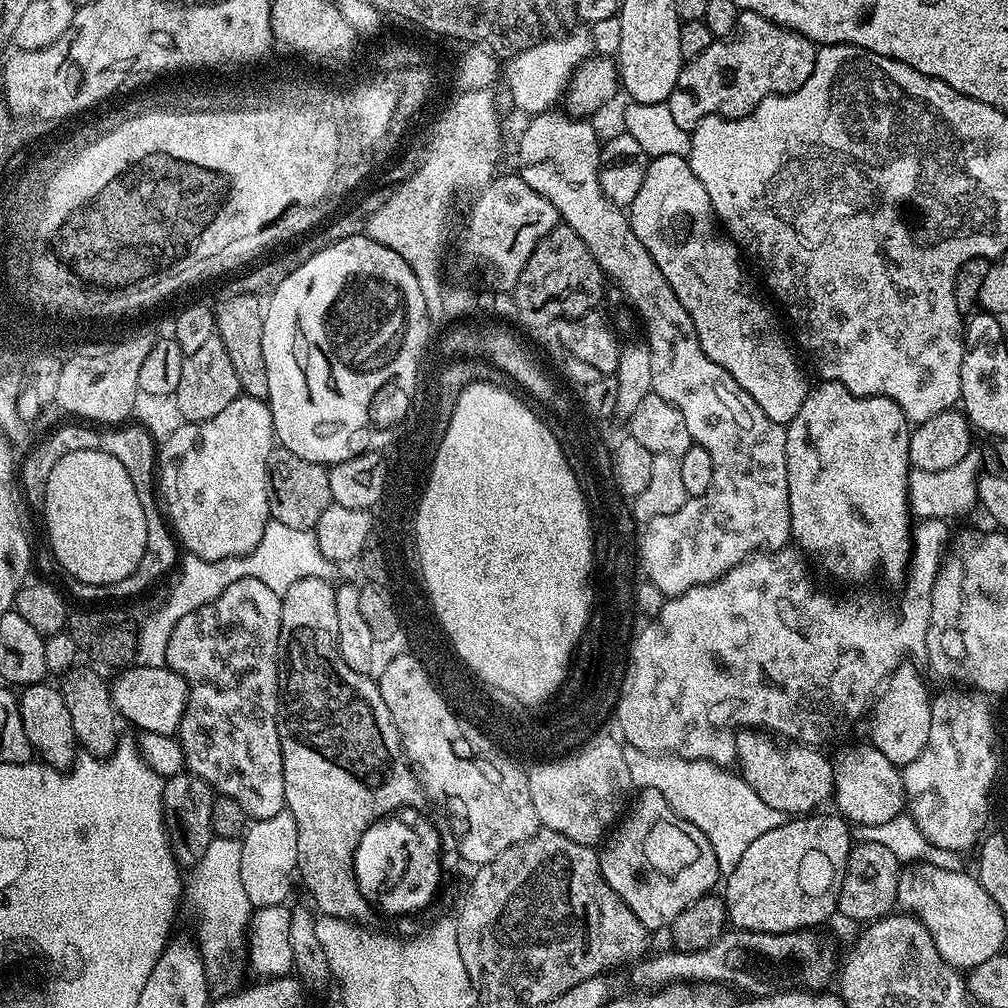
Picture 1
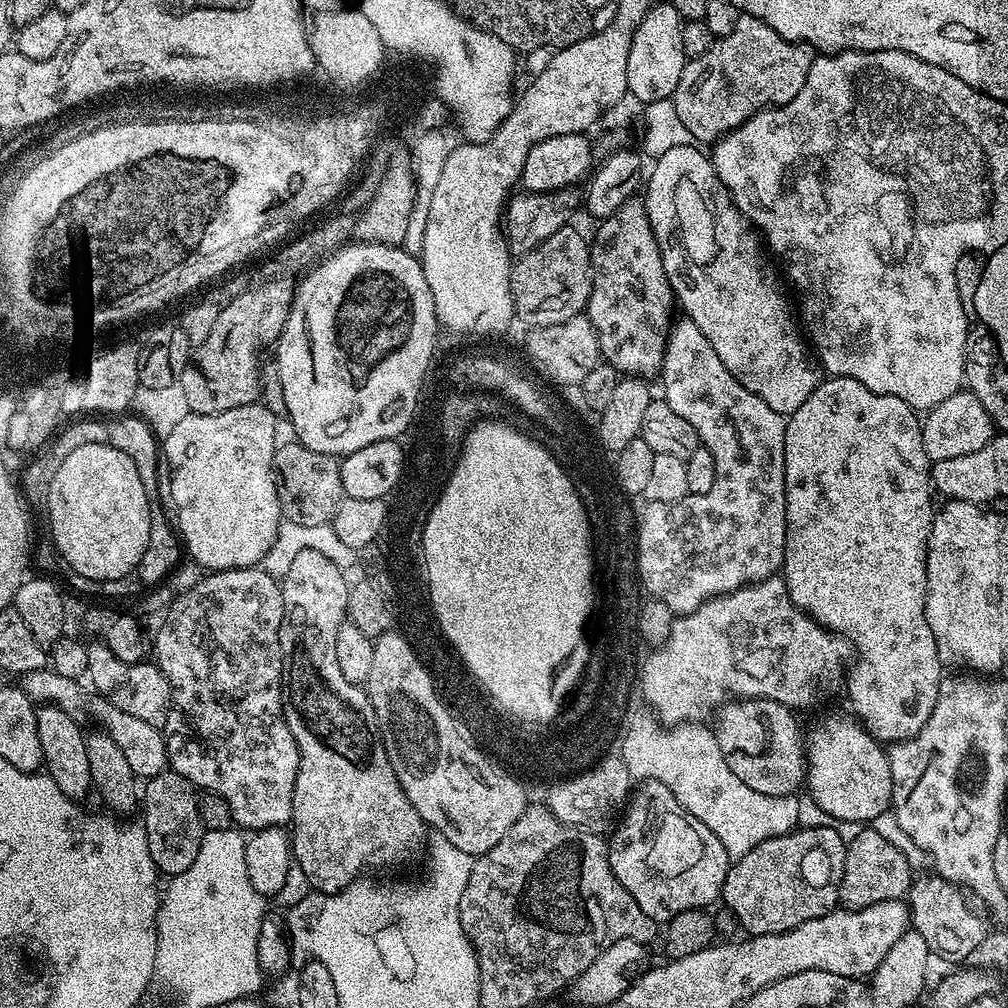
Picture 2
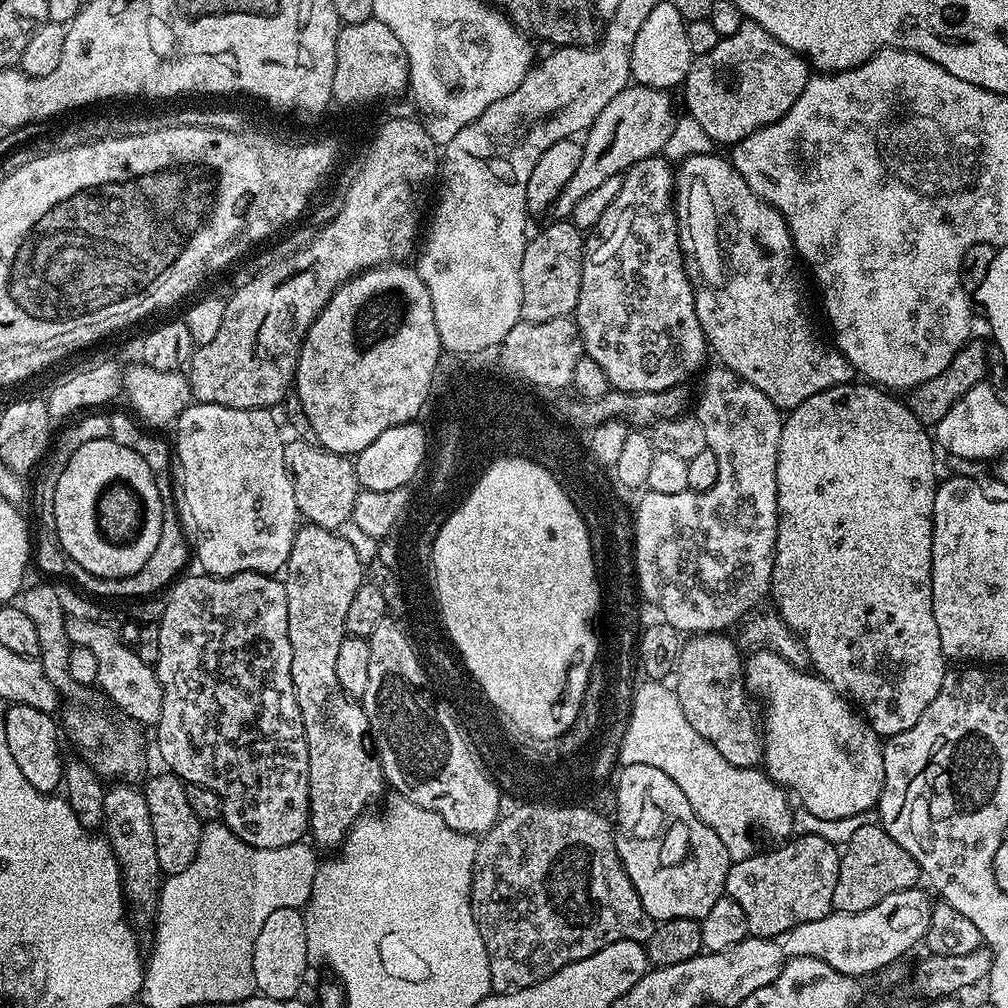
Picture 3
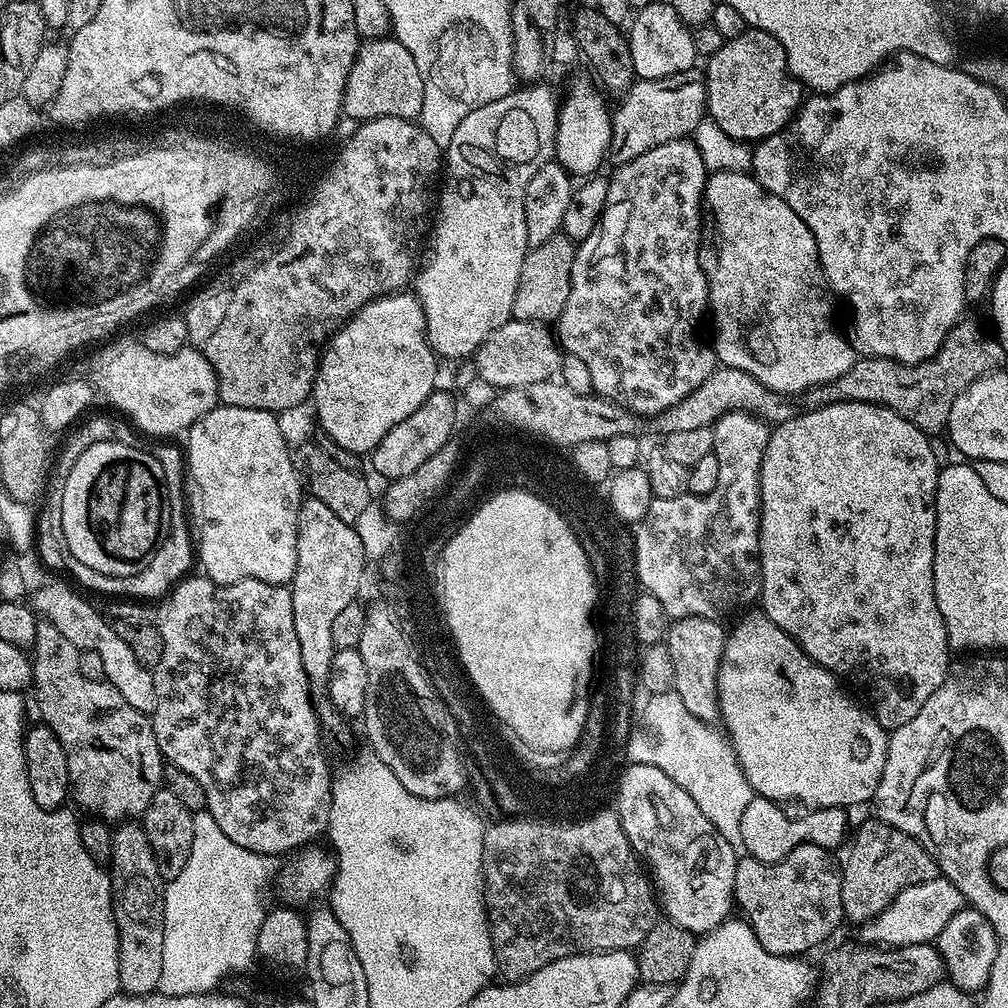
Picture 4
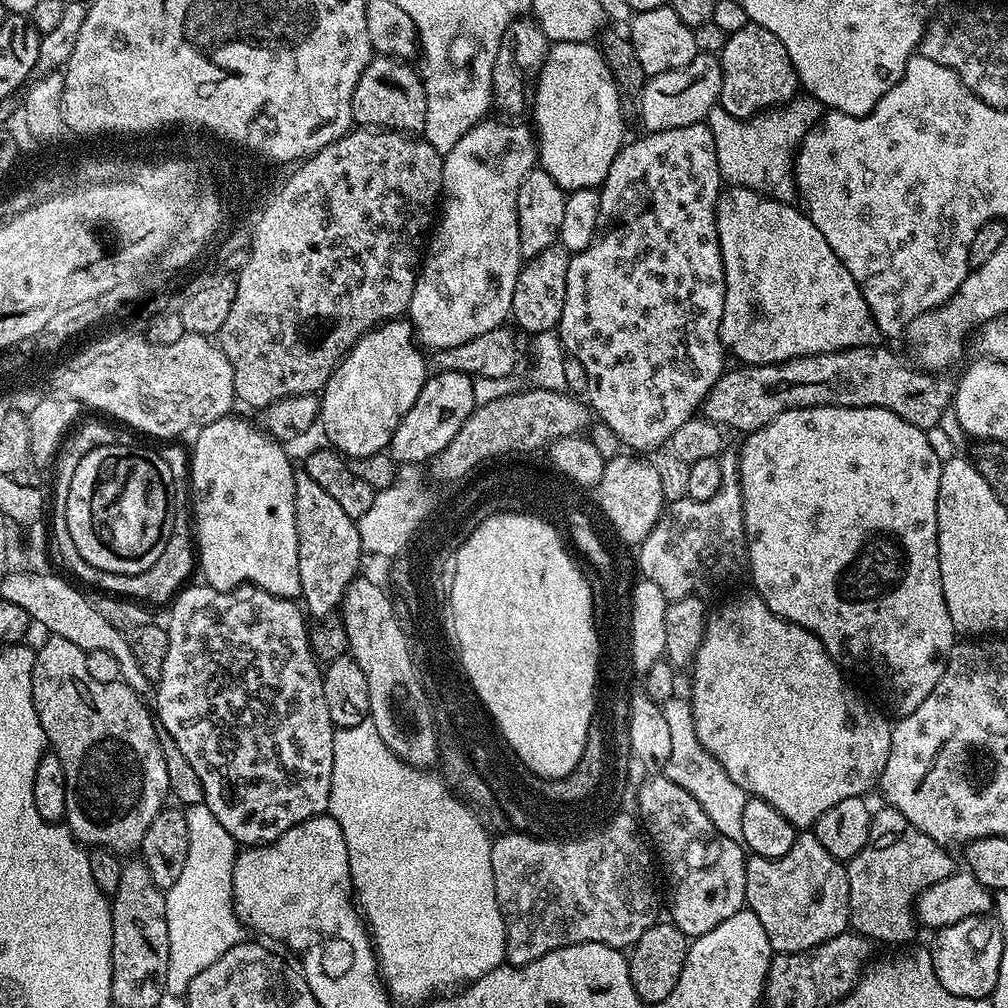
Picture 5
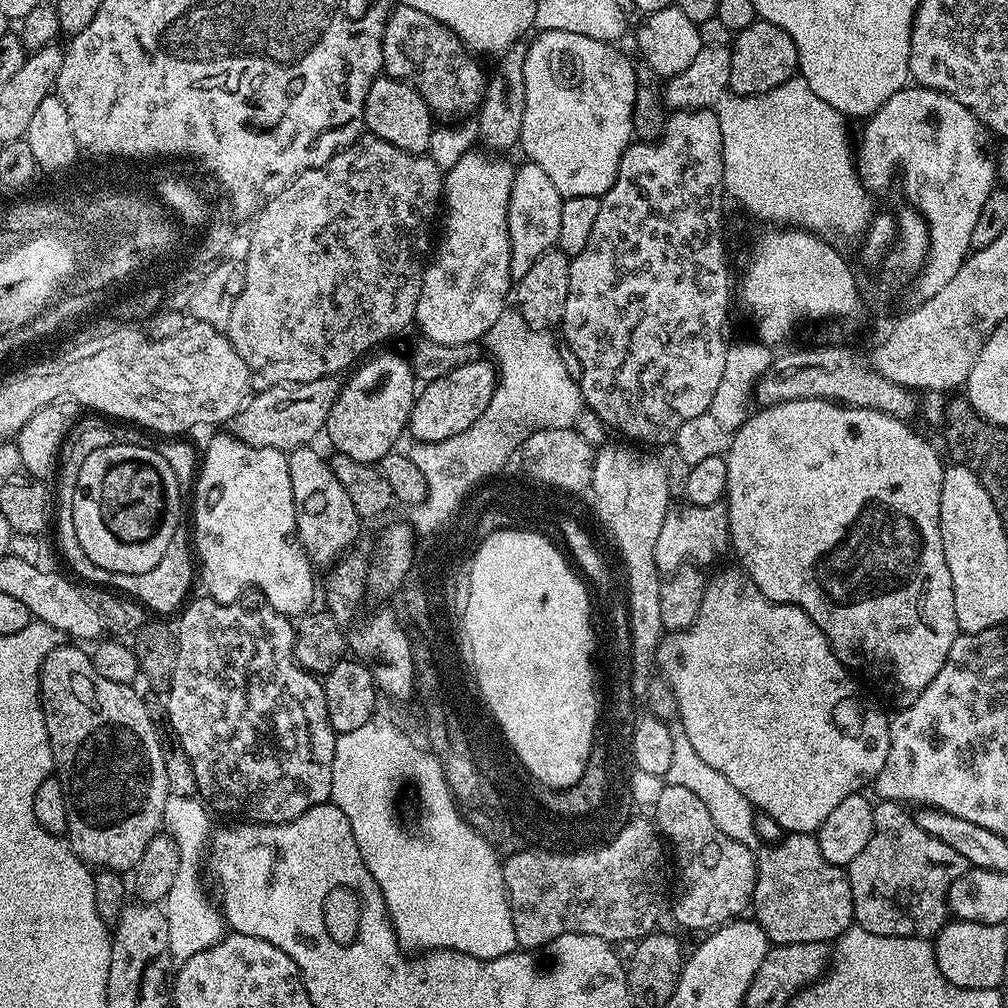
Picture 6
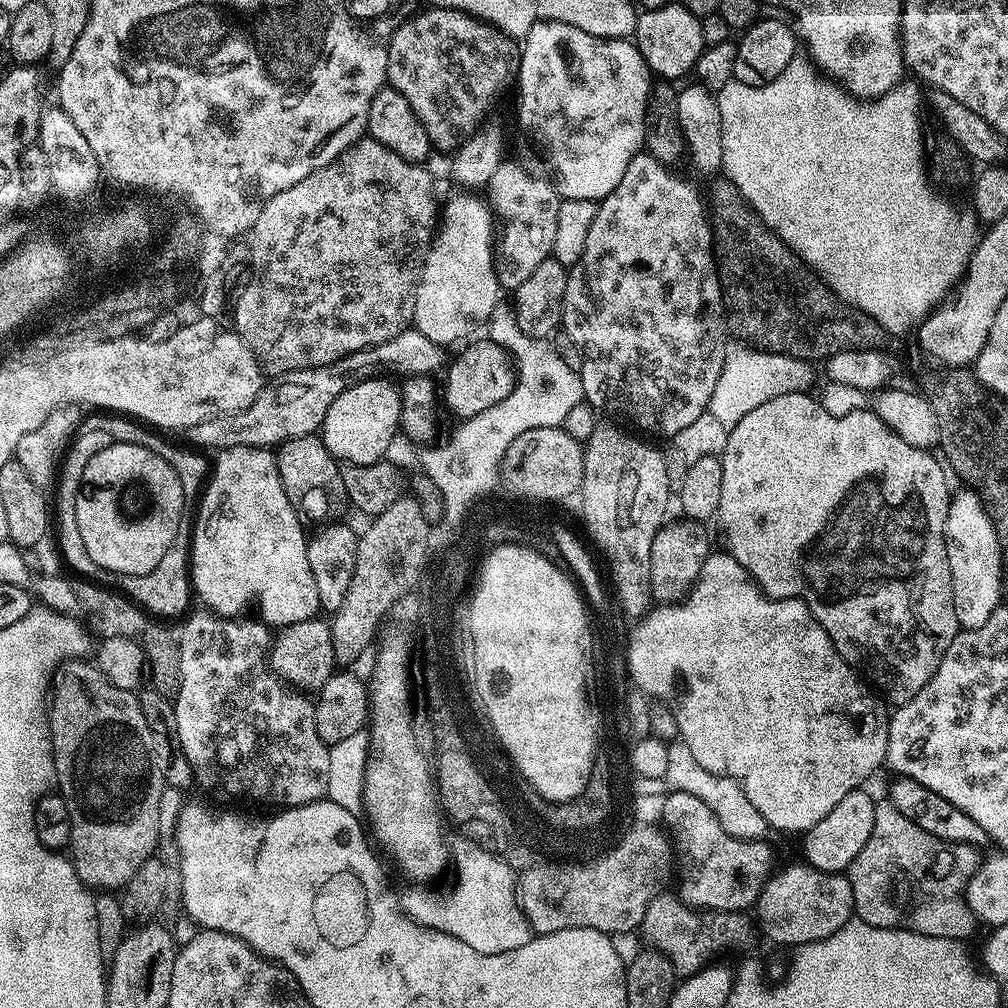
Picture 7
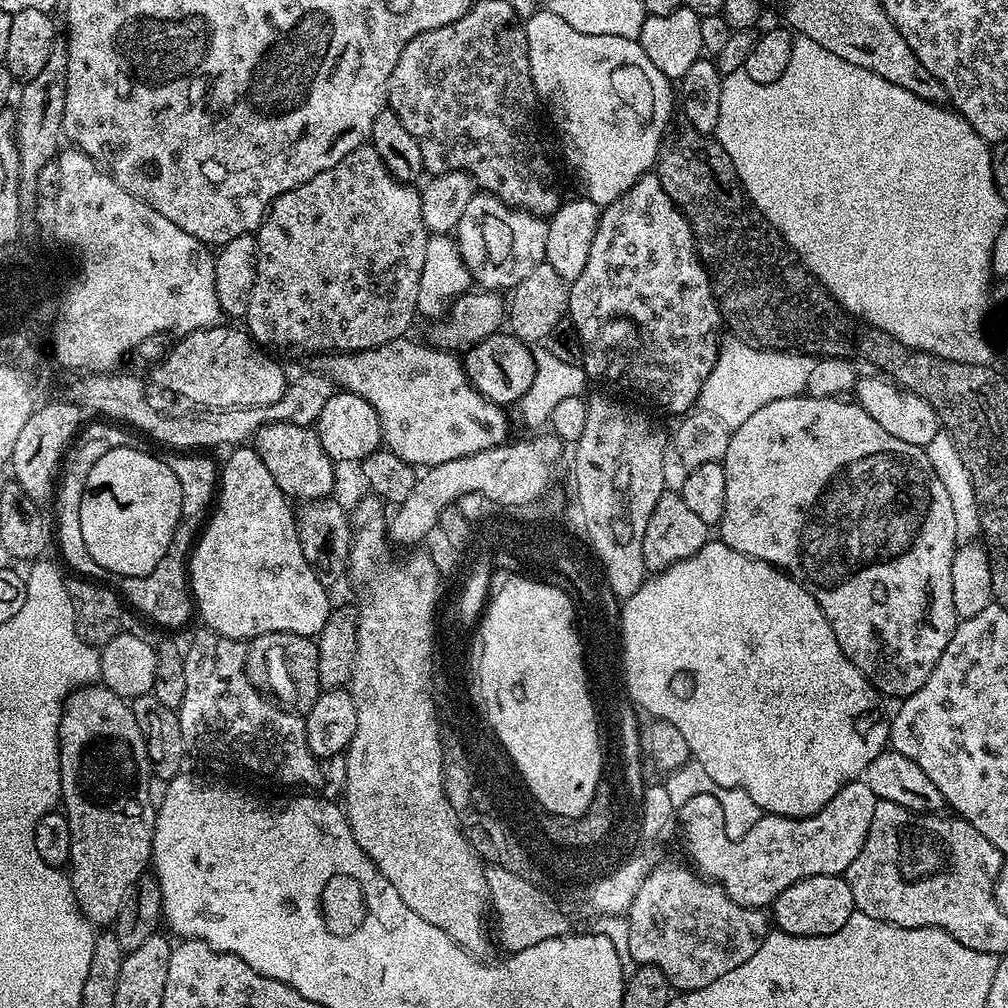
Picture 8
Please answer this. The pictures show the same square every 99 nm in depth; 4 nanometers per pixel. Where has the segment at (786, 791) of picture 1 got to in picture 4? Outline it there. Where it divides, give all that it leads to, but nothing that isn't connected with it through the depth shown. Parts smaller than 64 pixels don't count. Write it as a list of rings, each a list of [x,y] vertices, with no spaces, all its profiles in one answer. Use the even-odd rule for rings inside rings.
[[[682,618],[672,620],[666,628],[666,643],[674,661],[674,691],[694,718],[705,722],[720,720],[718,698],[718,670],[724,653],[726,628],[720,620],[710,618]]]

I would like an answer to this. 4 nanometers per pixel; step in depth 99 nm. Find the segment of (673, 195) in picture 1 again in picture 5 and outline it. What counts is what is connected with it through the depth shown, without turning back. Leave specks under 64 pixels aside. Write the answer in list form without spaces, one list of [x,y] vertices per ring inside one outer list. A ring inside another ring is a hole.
[[[728,186],[721,191],[720,200],[716,203],[716,229],[718,230],[718,242],[720,243],[720,253],[722,254],[722,266],[724,267],[724,313],[722,314],[722,322],[720,323],[720,342],[724,345],[729,353],[732,352],[737,356],[741,365],[749,364],[784,364],[787,360],[796,360],[799,356],[821,356],[827,352],[841,352],[847,348],[858,348],[864,345],[875,345],[878,338],[878,329],[872,312],[866,306],[866,298],[862,294],[862,290],[858,286],[858,282],[854,282],[854,278],[850,274],[850,270],[846,270],[846,266],[838,258],[838,254],[834,254],[834,250],[830,250],[830,242],[826,242],[826,238],[822,238],[822,230],[818,230],[818,226],[814,226],[814,222],[799,207],[795,208],[795,203],[785,202],[773,198],[771,195],[756,192],[753,188],[742,188],[739,186]]]

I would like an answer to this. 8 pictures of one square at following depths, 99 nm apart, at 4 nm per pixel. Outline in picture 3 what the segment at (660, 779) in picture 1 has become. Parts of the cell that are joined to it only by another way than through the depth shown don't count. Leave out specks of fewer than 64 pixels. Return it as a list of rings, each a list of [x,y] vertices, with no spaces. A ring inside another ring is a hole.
[[[643,682],[637,683],[632,694],[632,713],[629,715],[629,724],[626,726],[625,737],[622,738],[619,763],[625,764],[645,764],[646,766],[658,766],[662,774],[670,774],[674,782],[678,782],[678,790],[686,794],[686,802],[718,834],[722,846],[726,846],[726,854],[732,864],[742,862],[750,858],[757,851],[758,845],[752,837],[752,831],[756,827],[777,828],[784,832],[788,828],[788,823],[792,820],[792,812],[788,809],[789,793],[781,788],[779,784],[772,781],[759,767],[755,768],[734,768],[714,746],[706,744],[686,722],[686,714],[682,714],[682,706],[677,698],[675,691],[671,687],[667,688],[664,682]],[[644,716],[653,716],[649,724],[644,724]]]

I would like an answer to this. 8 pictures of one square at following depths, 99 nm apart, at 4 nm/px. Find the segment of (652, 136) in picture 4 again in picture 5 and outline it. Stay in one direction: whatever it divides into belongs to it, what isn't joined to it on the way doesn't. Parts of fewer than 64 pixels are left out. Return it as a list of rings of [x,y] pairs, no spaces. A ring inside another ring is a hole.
[[[697,52],[693,60],[686,62],[686,66],[678,66],[678,70],[666,70],[666,74],[658,74],[645,83],[644,91],[638,97],[643,131],[674,130],[678,126],[707,121],[713,108],[719,105],[721,94],[722,66],[719,55]]]

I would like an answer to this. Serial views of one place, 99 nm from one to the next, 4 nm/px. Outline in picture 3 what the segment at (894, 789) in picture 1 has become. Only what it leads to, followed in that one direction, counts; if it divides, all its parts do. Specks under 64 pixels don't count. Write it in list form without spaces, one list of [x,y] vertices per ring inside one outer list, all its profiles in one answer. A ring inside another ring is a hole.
[[[756,650],[751,653],[752,656],[747,657],[746,663],[742,668],[742,675],[747,688],[753,697],[761,696],[764,699],[764,712],[762,708],[762,735],[764,737],[764,759],[763,767],[766,769],[766,774],[781,788],[794,794],[804,803],[804,808],[812,816],[817,816],[820,820],[848,820],[862,814],[863,811],[868,811],[871,808],[876,808],[880,802],[882,794],[882,786],[884,785],[884,749],[882,747],[881,737],[877,736],[876,731],[869,726],[867,719],[845,697],[841,696],[838,689],[822,679],[821,676],[813,674],[811,671],[802,672],[802,668],[795,664],[784,660],[777,652],[769,652],[767,650]]]

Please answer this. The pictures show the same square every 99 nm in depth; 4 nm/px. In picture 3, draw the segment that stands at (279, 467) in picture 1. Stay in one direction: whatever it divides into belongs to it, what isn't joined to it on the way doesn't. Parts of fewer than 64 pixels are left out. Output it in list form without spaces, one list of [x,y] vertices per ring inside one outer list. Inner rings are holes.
[[[292,438],[284,445],[284,461],[292,475],[296,511],[307,523],[337,530],[352,519],[354,500],[362,489],[355,463],[349,457],[321,448],[319,444]]]

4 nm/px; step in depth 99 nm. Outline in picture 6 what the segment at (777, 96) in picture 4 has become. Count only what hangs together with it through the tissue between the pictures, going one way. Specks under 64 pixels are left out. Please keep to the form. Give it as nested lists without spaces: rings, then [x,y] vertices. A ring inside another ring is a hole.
[[[757,18],[753,24],[746,26],[746,30],[735,33],[730,45],[729,89],[738,96],[757,96],[766,94],[782,82],[793,79],[798,72],[798,50],[794,46],[794,38],[786,34],[778,26]]]

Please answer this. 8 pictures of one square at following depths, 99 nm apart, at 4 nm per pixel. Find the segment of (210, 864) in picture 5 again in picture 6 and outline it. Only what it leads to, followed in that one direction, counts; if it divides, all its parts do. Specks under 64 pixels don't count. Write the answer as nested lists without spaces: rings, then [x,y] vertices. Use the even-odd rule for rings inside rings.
[[[169,795],[164,807],[163,827],[178,846],[178,875],[166,901],[166,915],[170,930],[170,954],[173,961],[189,960],[194,954],[214,946],[225,935],[226,921],[219,907],[211,908],[204,897],[204,884],[200,881],[200,855],[205,855],[209,809],[196,796]]]

